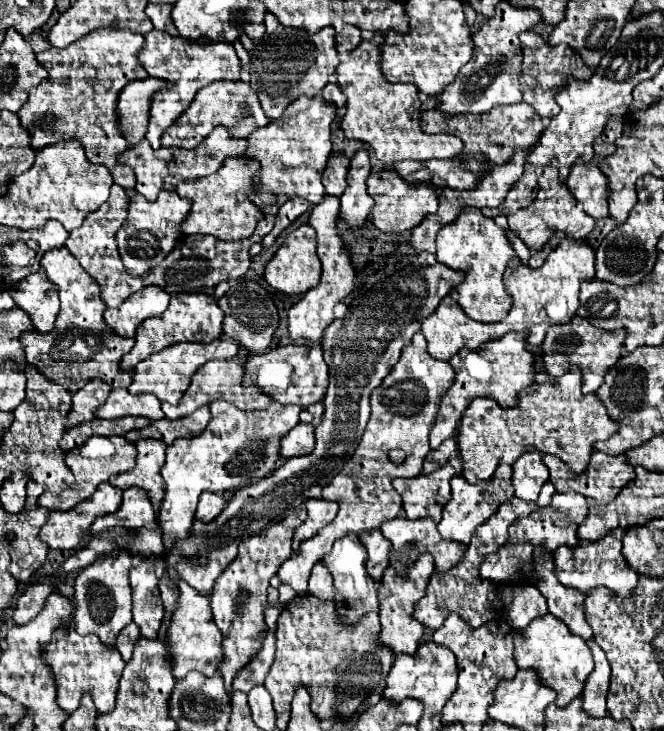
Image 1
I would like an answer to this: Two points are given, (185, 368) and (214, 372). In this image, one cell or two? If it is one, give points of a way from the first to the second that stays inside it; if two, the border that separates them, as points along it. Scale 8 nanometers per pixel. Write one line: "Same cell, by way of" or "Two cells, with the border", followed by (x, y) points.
Two cells, with the border (161, 403), (169, 402), (176, 405), (180, 402), (188, 386), (190, 386), (191, 379), (208, 362), (233, 360)

